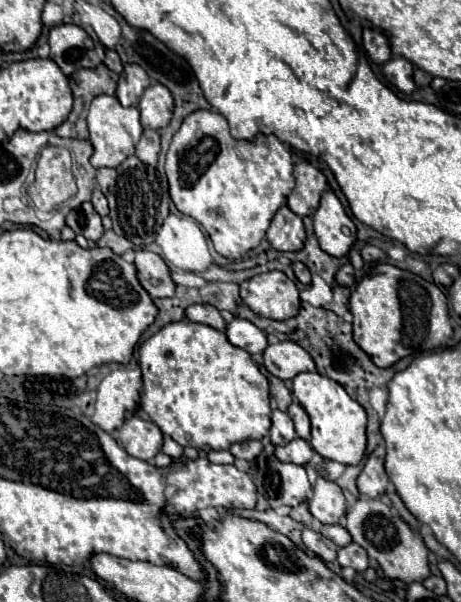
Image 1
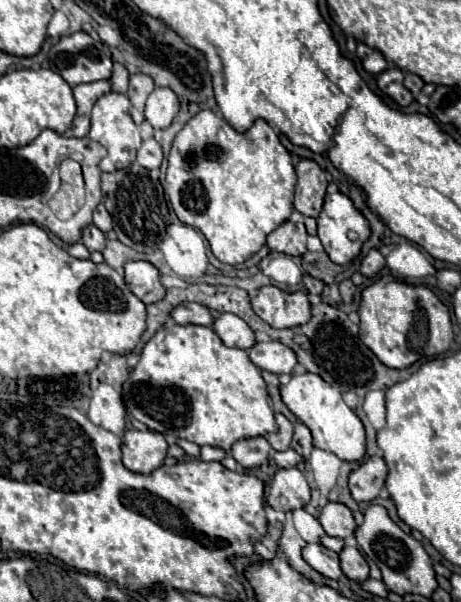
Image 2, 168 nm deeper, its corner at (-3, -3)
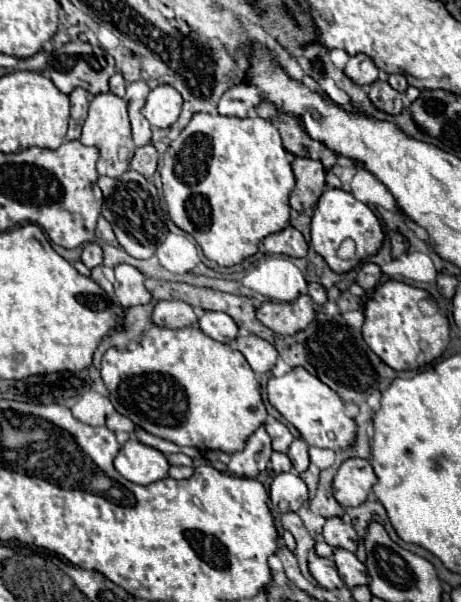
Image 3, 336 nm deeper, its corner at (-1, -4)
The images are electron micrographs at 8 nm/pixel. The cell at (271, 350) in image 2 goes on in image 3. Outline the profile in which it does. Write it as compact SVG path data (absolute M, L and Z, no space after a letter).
M256 335L238 337L236 339L236 349L246 357L252 371L256 371L256 373L272 371L272 367L278 361L276 347L268 341L264 341L262 337L256 337Z

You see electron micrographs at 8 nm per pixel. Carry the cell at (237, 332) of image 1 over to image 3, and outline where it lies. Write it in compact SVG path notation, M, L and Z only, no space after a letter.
M206 311L204 317L198 319L198 327L208 337L212 337L212 339L216 339L220 343L228 343L228 341L234 341L238 337L238 325L226 313Z

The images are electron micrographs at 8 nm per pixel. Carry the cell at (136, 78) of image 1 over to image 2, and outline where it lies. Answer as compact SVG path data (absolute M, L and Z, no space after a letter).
M146 74L130 76L130 90L128 90L130 116L136 126L140 126L144 122L144 104L152 90L154 90L154 82L150 76L146 76Z

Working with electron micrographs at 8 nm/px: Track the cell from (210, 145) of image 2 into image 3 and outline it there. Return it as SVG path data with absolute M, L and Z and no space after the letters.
M194 113L190 123L170 143L160 169L164 199L170 219L186 233L190 233L204 255L220 267L232 267L258 251L258 245L270 233L284 229L290 221L290 191L294 189L294 173L288 153L282 147L278 129L262 117L224 117L210 113Z

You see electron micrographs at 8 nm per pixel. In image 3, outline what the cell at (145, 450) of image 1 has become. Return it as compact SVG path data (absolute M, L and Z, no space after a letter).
M130 437L114 459L114 467L128 481L138 485L148 485L160 481L168 475L168 459L158 449L144 445L140 439Z

